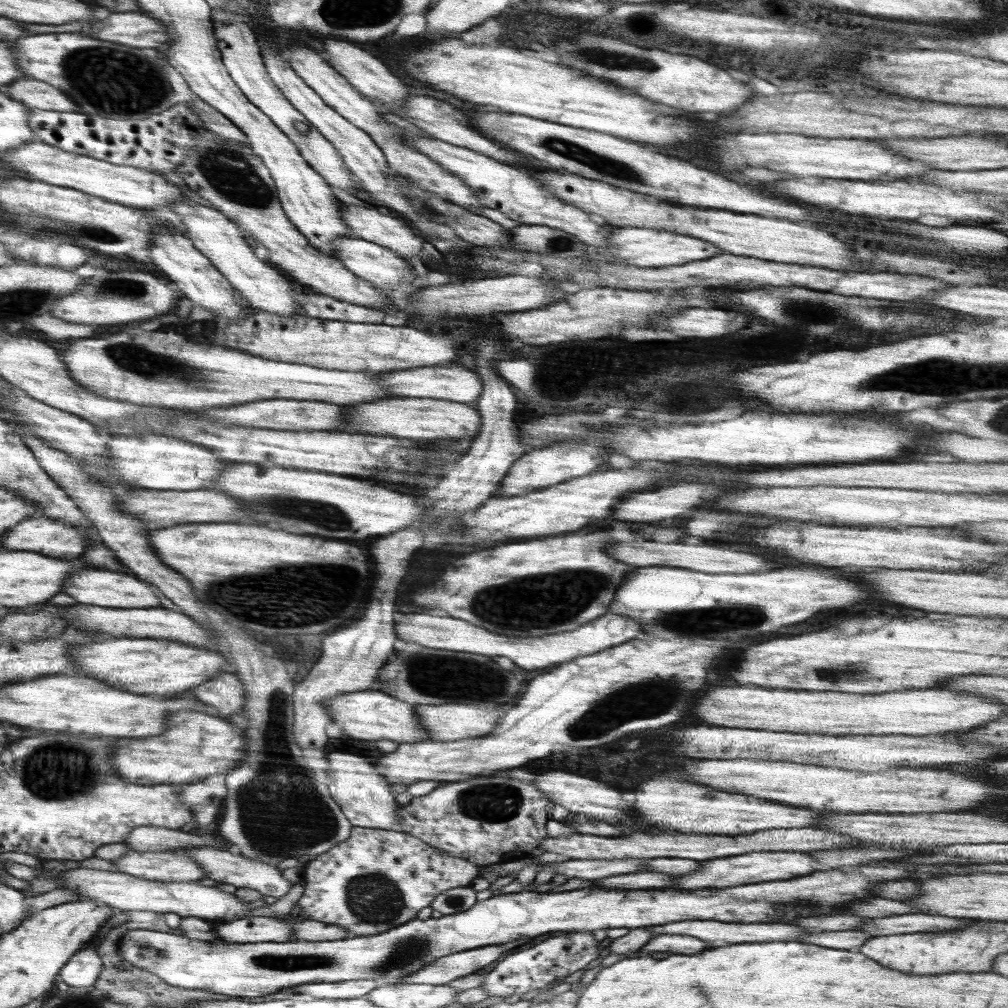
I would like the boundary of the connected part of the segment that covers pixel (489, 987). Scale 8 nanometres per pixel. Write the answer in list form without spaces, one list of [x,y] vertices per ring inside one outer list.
[[[562,932],[526,950],[518,950],[506,956],[494,966],[492,972],[485,975],[480,987],[488,991],[488,996],[505,998],[512,994],[523,994],[527,997],[543,987],[552,986],[558,978],[564,979],[576,971],[583,970],[589,962],[603,954],[605,953],[600,950],[600,941],[596,940],[592,932]]]

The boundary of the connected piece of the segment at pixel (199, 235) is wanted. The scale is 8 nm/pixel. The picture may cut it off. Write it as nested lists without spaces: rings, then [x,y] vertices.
[[[176,202],[172,204],[172,210],[180,214],[180,218],[172,216],[186,228],[186,235],[191,242],[212,260],[212,264],[229,281],[242,297],[250,302],[253,311],[264,311],[278,316],[297,316],[298,301],[292,298],[292,286],[290,282],[276,272],[276,268],[268,266],[266,260],[260,260],[254,255],[250,242],[246,242],[240,228],[230,222],[224,214],[220,214],[214,208],[198,206],[194,202]]]

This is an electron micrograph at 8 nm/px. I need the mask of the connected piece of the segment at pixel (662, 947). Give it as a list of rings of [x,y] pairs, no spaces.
[[[662,934],[650,940],[640,952],[676,952],[676,954],[698,954],[702,950],[714,948],[712,942],[698,940],[692,936],[680,936],[680,934]]]

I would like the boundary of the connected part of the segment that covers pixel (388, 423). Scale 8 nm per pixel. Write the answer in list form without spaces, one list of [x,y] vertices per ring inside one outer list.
[[[394,398],[370,404],[354,406],[352,432],[368,434],[394,434],[412,440],[436,440],[436,438],[476,438],[482,426],[480,411],[469,403],[452,402],[435,398]]]

